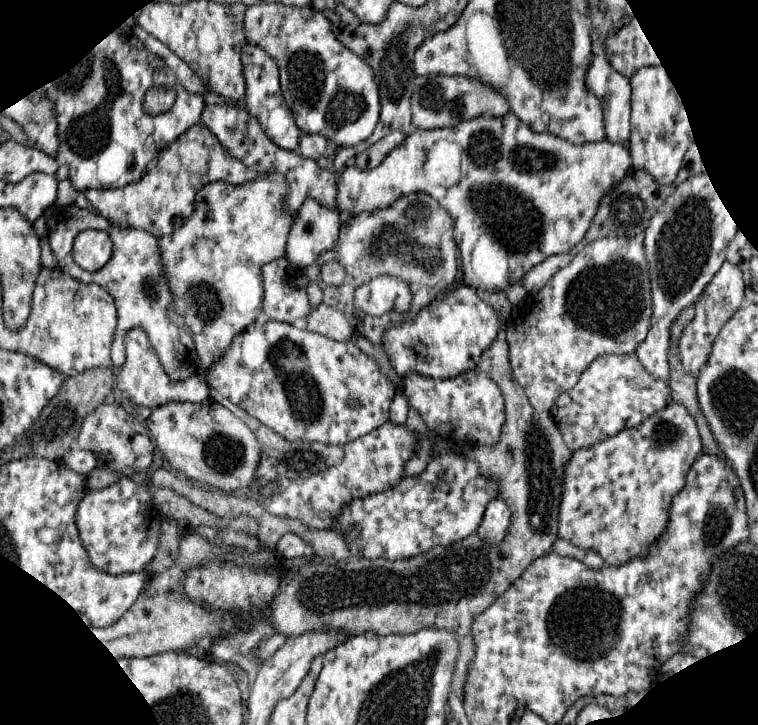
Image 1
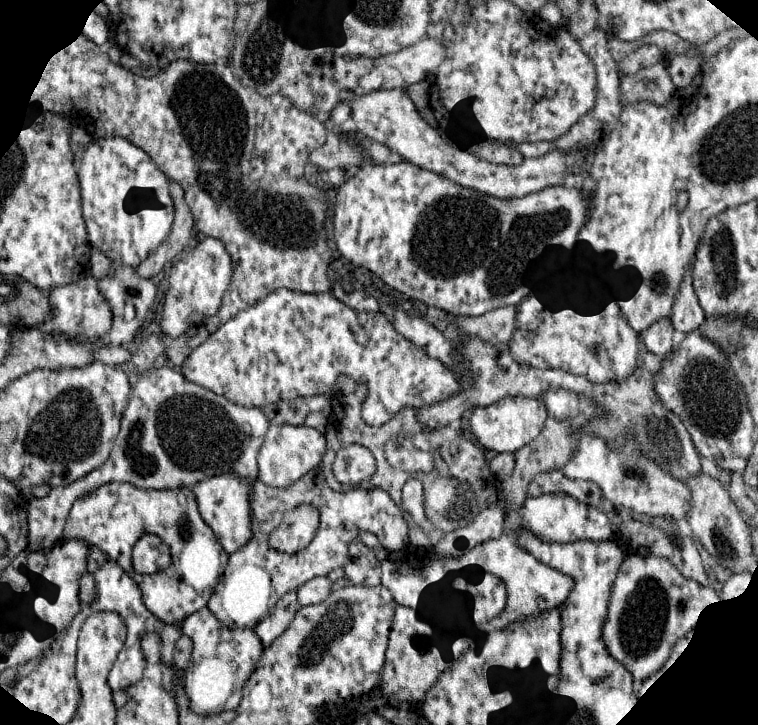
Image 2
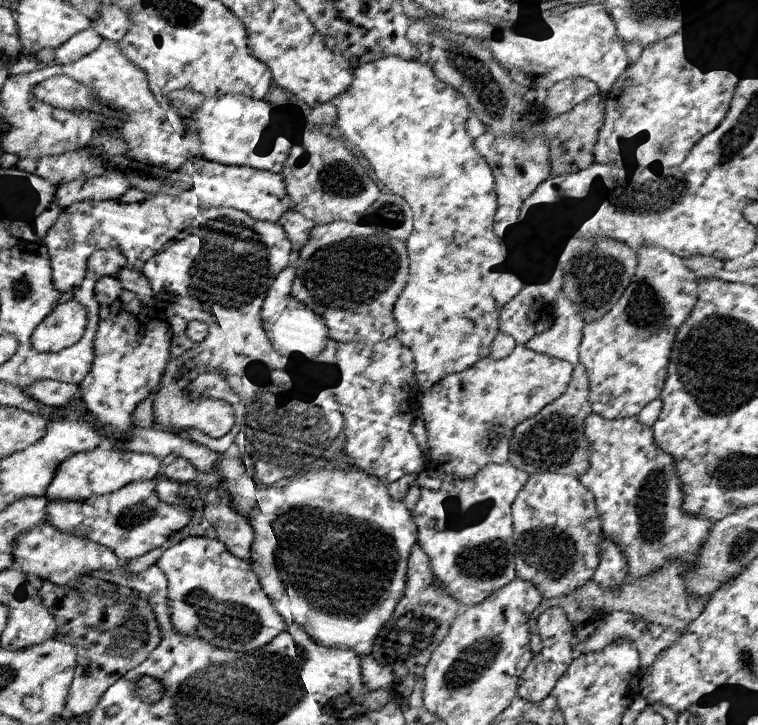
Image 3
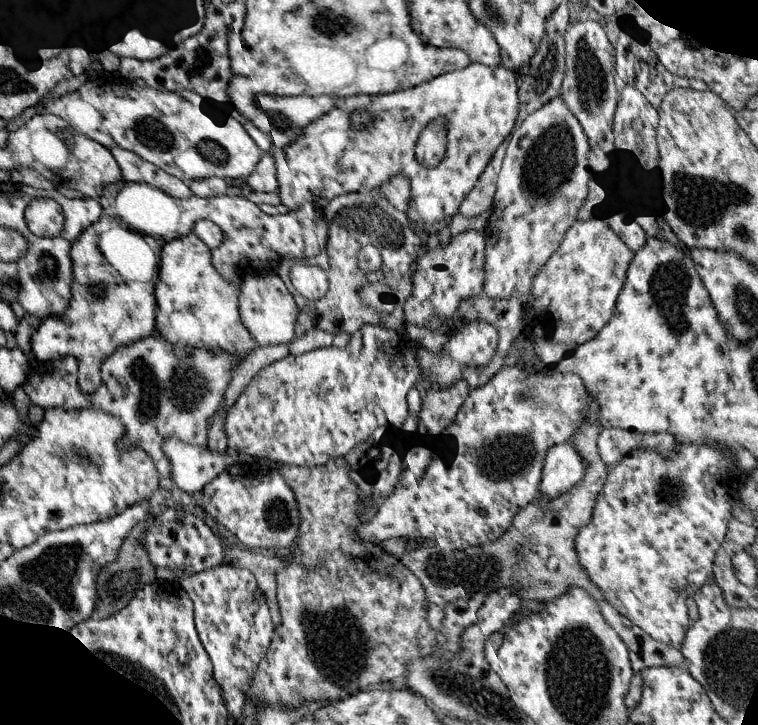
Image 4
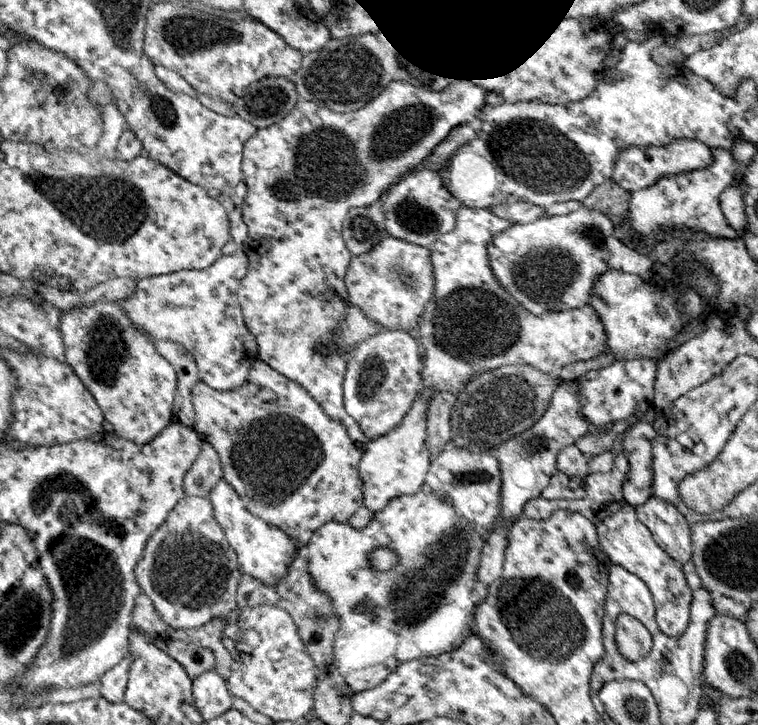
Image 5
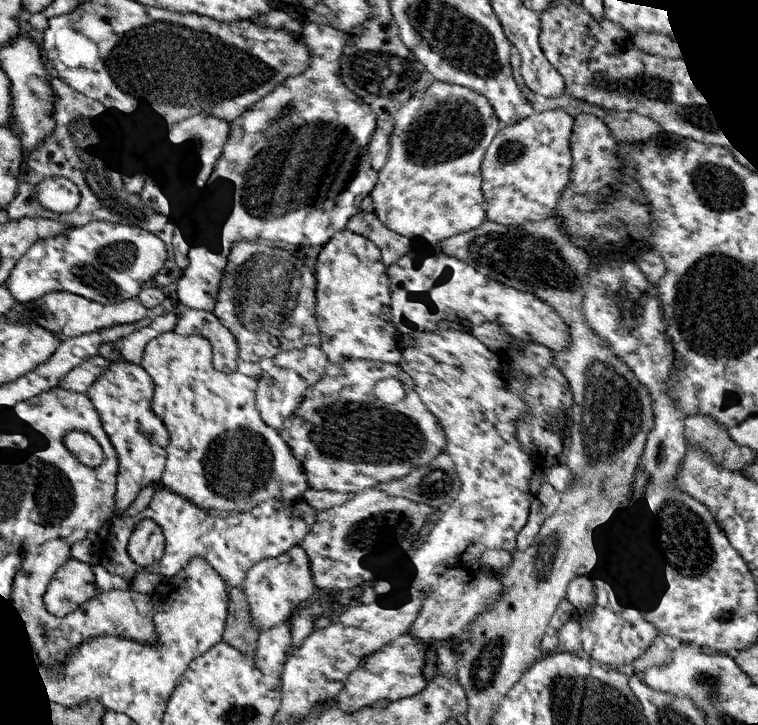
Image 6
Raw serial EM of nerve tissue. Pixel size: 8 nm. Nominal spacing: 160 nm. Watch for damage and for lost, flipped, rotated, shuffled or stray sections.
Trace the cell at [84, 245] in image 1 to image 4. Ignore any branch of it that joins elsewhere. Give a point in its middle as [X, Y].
[92, 325]

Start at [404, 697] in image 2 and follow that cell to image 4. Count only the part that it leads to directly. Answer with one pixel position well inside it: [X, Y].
[274, 119]

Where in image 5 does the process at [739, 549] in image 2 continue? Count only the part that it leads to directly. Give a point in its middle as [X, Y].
[268, 667]

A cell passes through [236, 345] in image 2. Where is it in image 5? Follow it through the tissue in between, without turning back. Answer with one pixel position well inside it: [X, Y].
[389, 285]

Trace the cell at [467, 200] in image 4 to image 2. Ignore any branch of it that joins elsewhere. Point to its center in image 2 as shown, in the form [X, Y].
[641, 536]

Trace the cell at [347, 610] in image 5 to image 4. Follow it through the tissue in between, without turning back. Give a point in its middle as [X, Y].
[483, 105]

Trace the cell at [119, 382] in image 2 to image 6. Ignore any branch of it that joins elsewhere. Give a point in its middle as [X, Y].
[190, 612]

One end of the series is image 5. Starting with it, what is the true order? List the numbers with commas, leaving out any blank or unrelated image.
5, 3, 6, 1, 4, 2

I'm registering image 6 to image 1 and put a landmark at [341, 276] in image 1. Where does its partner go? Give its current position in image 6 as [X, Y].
[265, 336]

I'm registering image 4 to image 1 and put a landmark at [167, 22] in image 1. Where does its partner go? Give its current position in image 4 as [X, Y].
[5, 156]

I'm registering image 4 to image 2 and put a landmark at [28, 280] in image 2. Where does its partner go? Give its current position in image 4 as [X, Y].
[125, 594]

